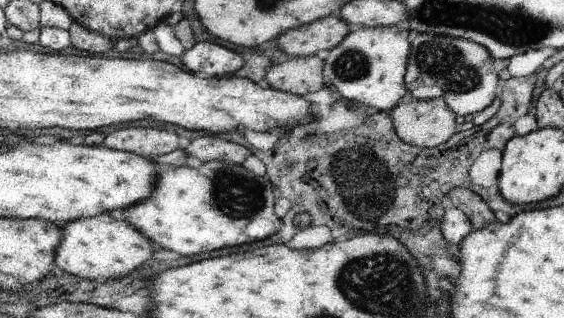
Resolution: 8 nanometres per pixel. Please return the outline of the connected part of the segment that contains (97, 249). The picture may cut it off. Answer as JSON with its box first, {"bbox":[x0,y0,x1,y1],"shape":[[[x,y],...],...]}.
{"bbox":[53,214,153,282],"shape":[[[97,214],[95,218],[73,218],[57,226],[59,242],[53,250],[53,266],[75,278],[87,278],[97,282],[123,280],[139,266],[153,260],[151,242],[147,242],[137,230],[125,224],[115,214]]]}

